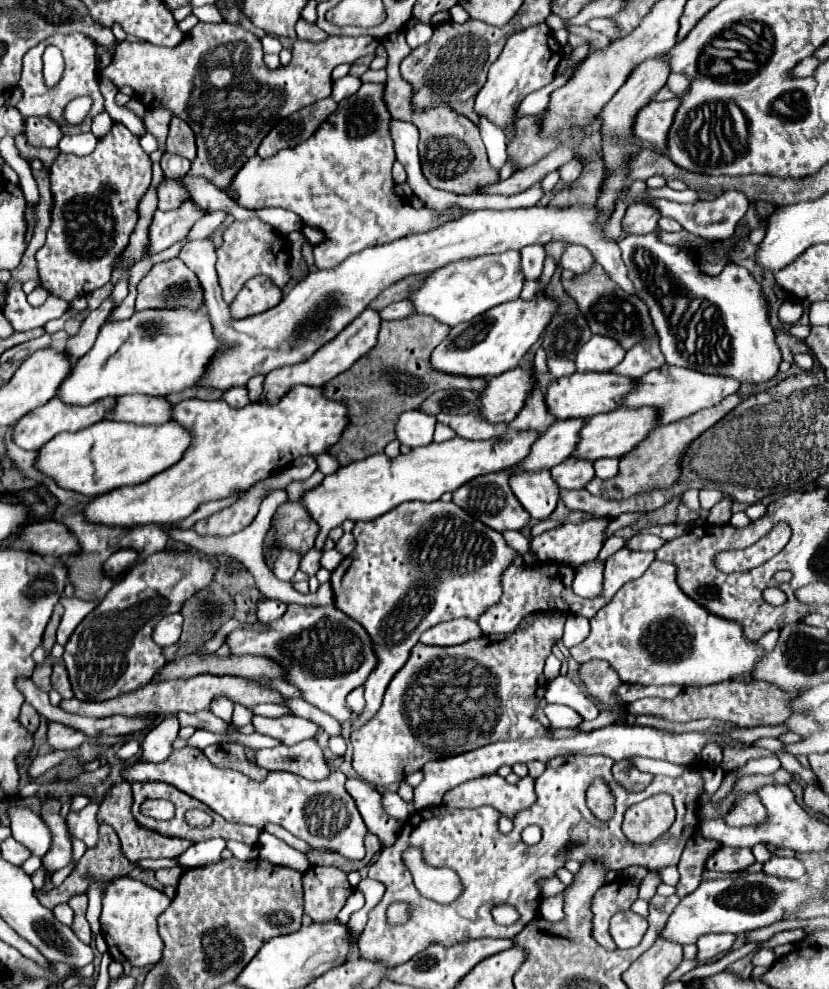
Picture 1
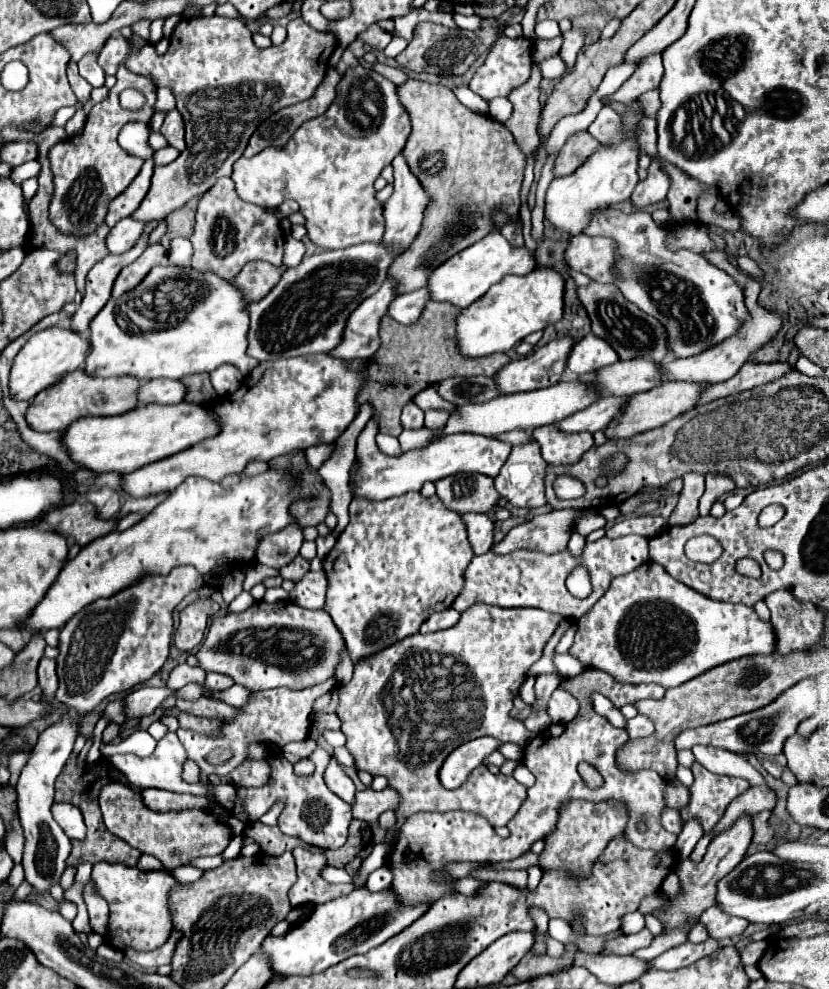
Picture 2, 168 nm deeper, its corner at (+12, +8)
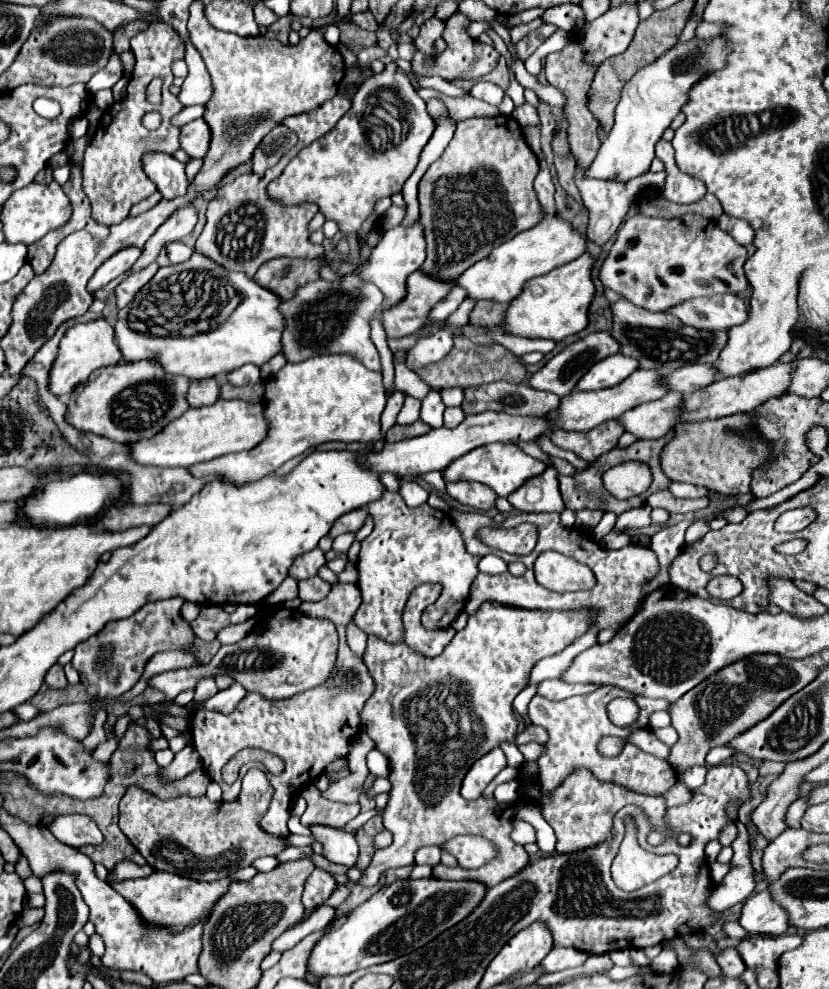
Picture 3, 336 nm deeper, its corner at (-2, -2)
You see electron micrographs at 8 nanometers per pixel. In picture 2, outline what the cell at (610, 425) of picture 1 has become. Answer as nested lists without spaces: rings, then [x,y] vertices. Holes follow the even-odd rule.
[[[670,381],[670,383],[662,383],[650,391],[644,393],[636,393],[634,397],[630,397],[626,401],[626,413],[622,413],[622,417],[618,417],[618,421],[614,421],[614,425],[608,425],[604,429],[608,439],[626,439],[626,437],[634,437],[642,431],[650,431],[654,427],[660,427],[664,423],[668,423],[670,419],[690,411],[700,393],[704,391],[704,385],[696,385],[696,383],[682,383],[682,381]]]

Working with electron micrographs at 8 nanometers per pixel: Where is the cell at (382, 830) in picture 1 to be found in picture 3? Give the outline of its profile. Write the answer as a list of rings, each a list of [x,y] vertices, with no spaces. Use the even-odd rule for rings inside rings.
[[[356,735],[348,761],[350,761],[350,775],[346,779],[340,779],[336,783],[330,783],[330,787],[322,793],[328,801],[338,801],[338,803],[358,803],[358,797],[362,793],[362,785],[368,777],[368,767],[366,767],[366,755],[372,751],[376,745],[368,735]]]

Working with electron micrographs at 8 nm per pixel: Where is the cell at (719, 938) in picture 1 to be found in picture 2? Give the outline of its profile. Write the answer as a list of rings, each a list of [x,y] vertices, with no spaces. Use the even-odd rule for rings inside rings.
[[[716,907],[706,909],[700,915],[700,923],[706,927],[708,935],[712,939],[726,939],[726,937],[740,937],[744,933],[744,929],[748,927],[748,921],[740,919],[740,917],[730,917],[726,913],[722,913]]]

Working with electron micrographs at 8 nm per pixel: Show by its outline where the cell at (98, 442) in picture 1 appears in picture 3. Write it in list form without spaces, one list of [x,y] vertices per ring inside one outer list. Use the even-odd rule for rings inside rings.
[[[220,399],[210,407],[188,409],[180,419],[172,421],[164,431],[152,439],[132,443],[132,457],[142,465],[156,467],[190,467],[196,463],[212,461],[220,455],[240,453],[256,447],[268,435],[268,421],[262,403],[248,403],[242,399]]]

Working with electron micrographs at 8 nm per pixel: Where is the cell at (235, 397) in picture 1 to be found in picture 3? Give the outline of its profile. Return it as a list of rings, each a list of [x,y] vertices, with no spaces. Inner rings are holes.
[[[244,365],[232,373],[228,373],[228,383],[242,387],[242,385],[252,385],[260,381],[260,367],[256,365]]]

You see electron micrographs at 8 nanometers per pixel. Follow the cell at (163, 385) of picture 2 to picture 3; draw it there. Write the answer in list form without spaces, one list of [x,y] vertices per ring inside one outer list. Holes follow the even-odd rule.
[[[200,379],[192,381],[192,387],[188,391],[188,403],[190,407],[204,407],[214,405],[220,399],[220,385],[216,379]]]

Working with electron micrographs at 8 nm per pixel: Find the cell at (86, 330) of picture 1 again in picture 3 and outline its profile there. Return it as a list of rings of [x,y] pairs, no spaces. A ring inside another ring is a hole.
[[[188,203],[188,205],[180,207],[180,209],[176,209],[176,211],[168,217],[168,221],[162,223],[162,225],[158,227],[158,231],[148,239],[148,243],[146,243],[144,249],[142,249],[140,259],[138,259],[138,261],[134,263],[134,267],[132,267],[132,273],[134,273],[134,271],[140,271],[140,269],[146,267],[148,263],[152,263],[152,261],[156,259],[158,251],[160,251],[164,245],[168,245],[168,243],[172,243],[172,241],[178,241],[178,239],[182,239],[182,237],[186,237],[186,235],[190,235],[190,233],[194,231],[196,223],[198,223],[198,211],[196,211],[194,203]]]

